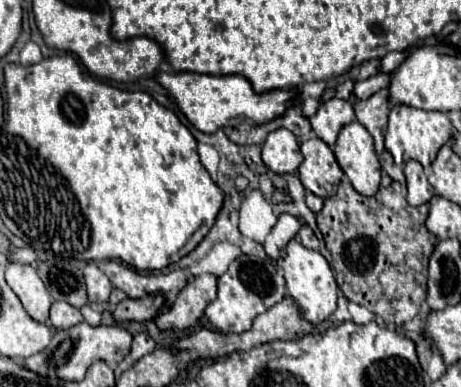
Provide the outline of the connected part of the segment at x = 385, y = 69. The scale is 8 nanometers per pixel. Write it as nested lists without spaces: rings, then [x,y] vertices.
[[[389,52],[385,58],[381,58],[381,68],[379,72],[383,74],[391,74],[399,62],[403,62],[403,58],[407,56],[407,52]]]

